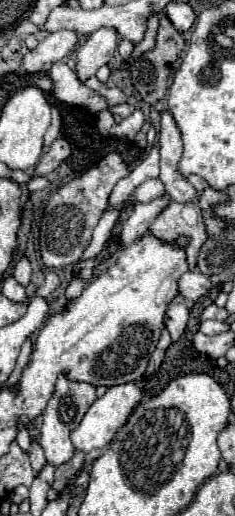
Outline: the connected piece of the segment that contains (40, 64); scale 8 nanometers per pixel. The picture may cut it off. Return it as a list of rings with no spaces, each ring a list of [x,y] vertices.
[[[59,30],[59,32],[47,34],[47,38],[41,40],[35,50],[25,54],[23,68],[29,74],[47,70],[55,60],[63,60],[75,48],[77,40],[79,40],[79,34],[73,30]]]

